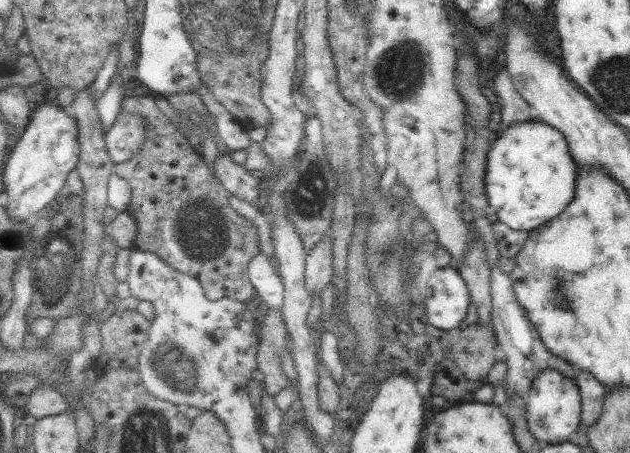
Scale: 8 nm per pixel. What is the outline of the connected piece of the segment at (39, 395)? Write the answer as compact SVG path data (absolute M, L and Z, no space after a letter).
M42 383L31 393L26 407L28 414L37 420L70 410L67 398L59 389Z

